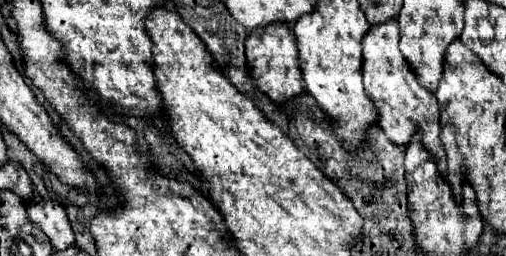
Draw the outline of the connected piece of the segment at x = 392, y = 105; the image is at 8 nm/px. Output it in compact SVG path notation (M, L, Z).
M388 19L386 23L372 25L368 29L368 33L364 35L364 39L362 39L362 57L364 57L362 77L364 77L366 95L372 99L374 107L378 111L378 121L382 123L380 127L384 129L386 137L390 137L390 141L394 141L396 145L408 145L410 137L414 135L414 129L422 127L422 131L424 131L422 141L430 149L430 153L434 153L434 157L438 159L440 173L446 175L446 153L440 143L438 101L432 91L428 91L426 87L420 85L414 69L410 69L408 61L400 53L398 41L400 41L400 35L398 35L396 19Z

